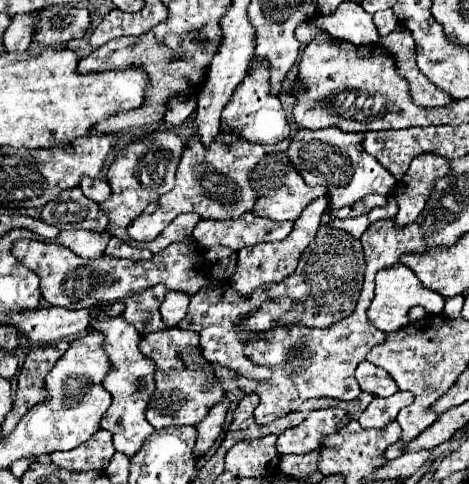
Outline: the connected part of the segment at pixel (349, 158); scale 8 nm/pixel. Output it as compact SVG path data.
M338 127L318 131L300 129L292 137L286 155L308 185L340 187L340 207L356 203L370 193L390 195L396 187L396 179L372 155L364 151L362 137L362 133L344 133Z

